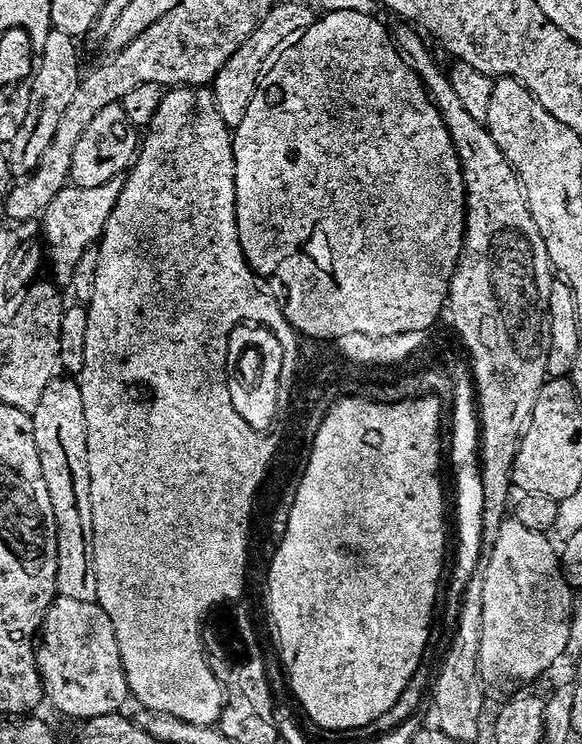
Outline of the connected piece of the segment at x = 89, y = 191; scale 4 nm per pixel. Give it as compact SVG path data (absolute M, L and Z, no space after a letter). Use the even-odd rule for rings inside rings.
M111 183L99 184L93 188L65 186L61 192L50 200L42 213L44 220L43 243L46 245L46 256L52 259L52 268L57 281L71 281L72 271L78 266L78 258L99 241L108 213L116 201L117 189Z

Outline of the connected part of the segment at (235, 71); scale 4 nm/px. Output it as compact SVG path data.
M273 3L267 14L256 24L255 30L244 39L242 46L238 46L238 50L234 50L230 58L226 58L224 67L218 70L212 80L212 100L216 103L216 112L222 119L229 120L229 125L232 126L238 123L256 89L256 77L262 70L262 62L270 58L270 50L289 43L297 33L309 28L317 18L317 13L312 13L304 4Z

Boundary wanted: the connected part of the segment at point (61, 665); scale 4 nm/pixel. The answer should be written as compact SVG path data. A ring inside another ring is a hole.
M61 595L55 599L43 609L38 629L40 645L34 648L47 703L49 700L64 716L77 716L80 722L117 711L116 683L121 683L122 669L110 618L91 599Z

